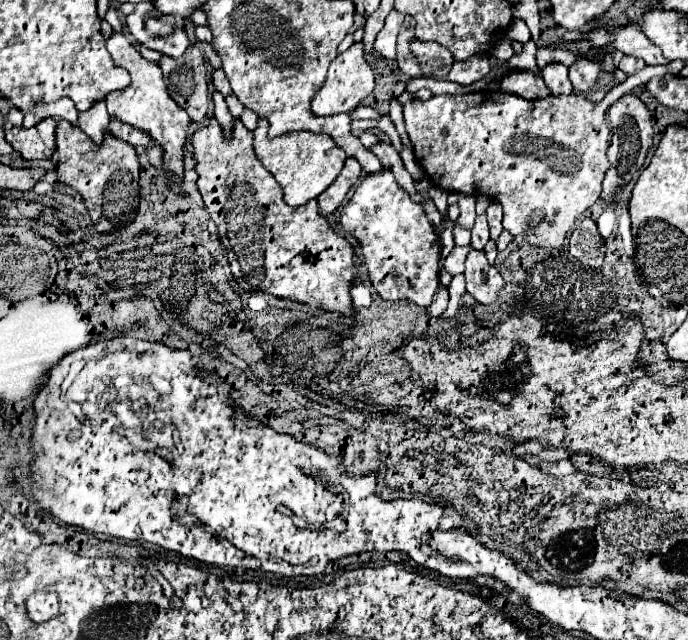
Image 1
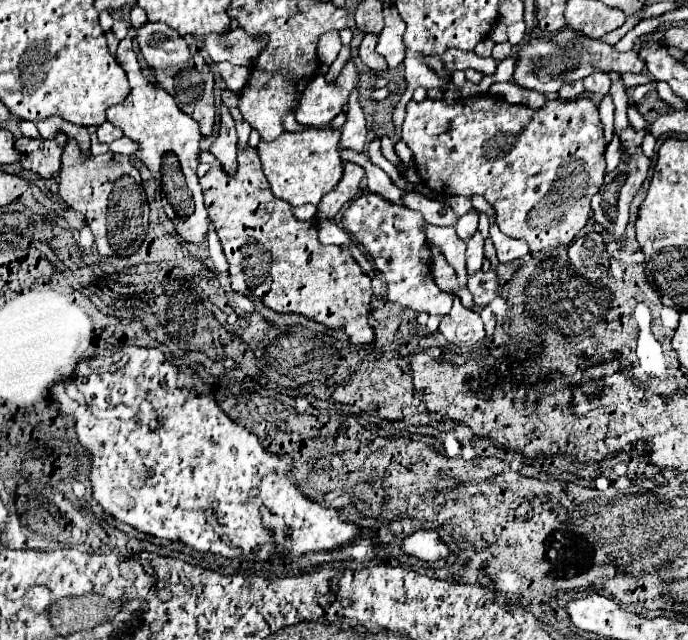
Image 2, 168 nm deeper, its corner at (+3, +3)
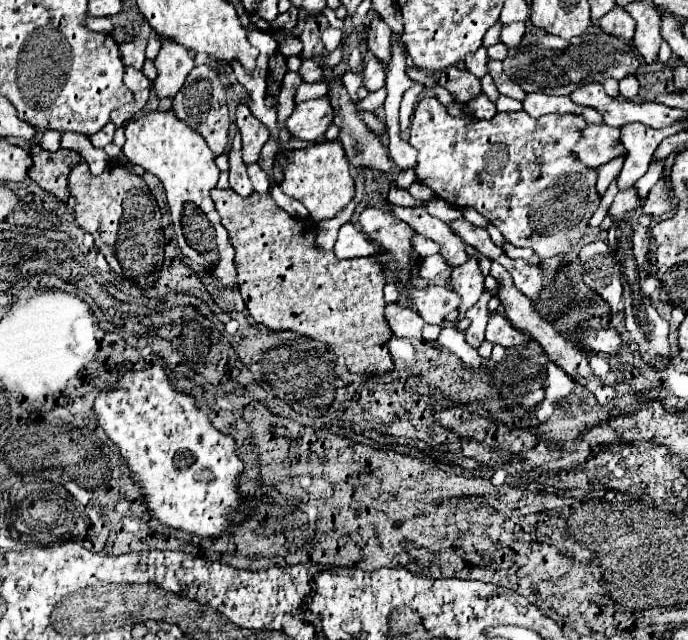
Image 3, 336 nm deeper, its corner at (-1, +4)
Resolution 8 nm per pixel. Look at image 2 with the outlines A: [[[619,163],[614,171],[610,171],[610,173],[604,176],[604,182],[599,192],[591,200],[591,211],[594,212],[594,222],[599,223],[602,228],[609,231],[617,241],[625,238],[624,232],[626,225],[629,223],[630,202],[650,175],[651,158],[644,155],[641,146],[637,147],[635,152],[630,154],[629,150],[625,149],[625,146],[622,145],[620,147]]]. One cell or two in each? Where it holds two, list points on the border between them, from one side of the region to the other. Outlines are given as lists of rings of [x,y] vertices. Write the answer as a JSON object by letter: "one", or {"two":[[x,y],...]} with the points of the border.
{"A":"one"}

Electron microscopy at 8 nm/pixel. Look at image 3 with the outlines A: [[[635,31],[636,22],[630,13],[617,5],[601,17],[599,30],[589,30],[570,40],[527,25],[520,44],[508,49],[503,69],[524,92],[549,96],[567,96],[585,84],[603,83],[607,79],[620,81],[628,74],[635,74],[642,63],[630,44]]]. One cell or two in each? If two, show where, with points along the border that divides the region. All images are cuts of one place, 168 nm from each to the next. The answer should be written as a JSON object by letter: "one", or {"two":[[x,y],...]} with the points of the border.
{"A":{"two":[[599,30],[616,35],[629,44]]}}

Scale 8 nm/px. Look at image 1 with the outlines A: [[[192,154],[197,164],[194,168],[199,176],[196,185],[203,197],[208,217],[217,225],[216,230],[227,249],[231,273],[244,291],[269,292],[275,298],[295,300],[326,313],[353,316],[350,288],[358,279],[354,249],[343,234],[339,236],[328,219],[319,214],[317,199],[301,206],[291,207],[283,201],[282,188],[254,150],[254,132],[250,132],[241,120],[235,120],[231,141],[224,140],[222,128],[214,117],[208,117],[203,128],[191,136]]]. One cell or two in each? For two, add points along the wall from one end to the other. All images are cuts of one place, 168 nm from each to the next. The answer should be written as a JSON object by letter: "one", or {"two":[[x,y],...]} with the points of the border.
{"A":"one"}

